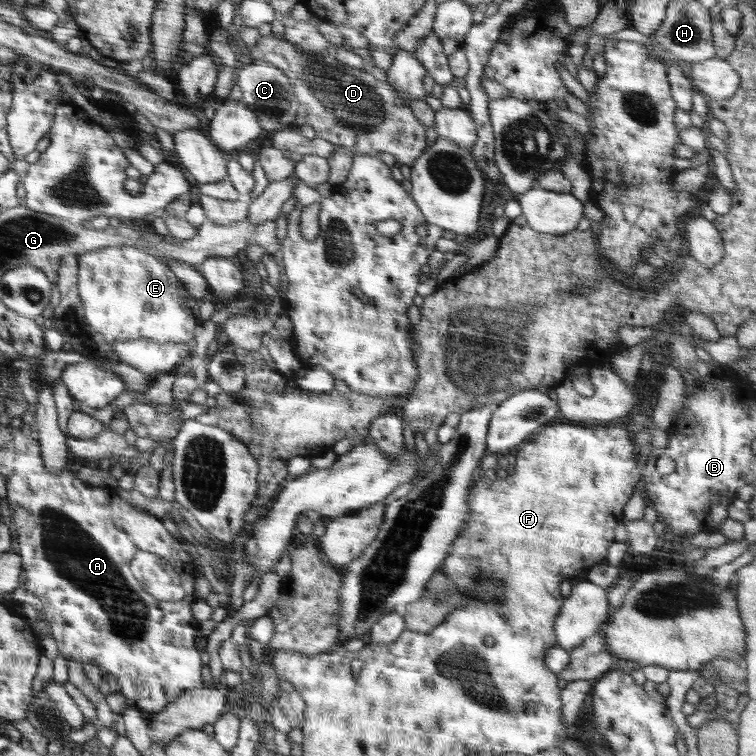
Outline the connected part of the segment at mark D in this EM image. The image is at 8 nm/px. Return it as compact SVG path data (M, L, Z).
M261 36L258 43L249 48L248 56L253 62L264 62L278 68L289 80L293 94L297 99L299 111L292 122L293 128L308 124L315 130L315 136L330 141L335 145L348 147L356 153L380 157L383 152L392 154L400 165L411 167L428 146L426 142L426 127L420 122L412 110L405 104L399 93L388 81L380 82L372 76L368 68L365 70L342 67L334 56L334 52L313 54L303 52L285 38L276 36Z

